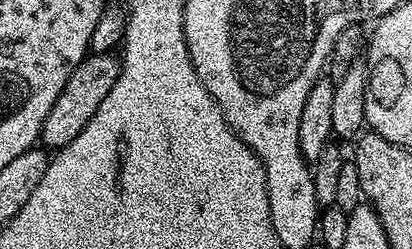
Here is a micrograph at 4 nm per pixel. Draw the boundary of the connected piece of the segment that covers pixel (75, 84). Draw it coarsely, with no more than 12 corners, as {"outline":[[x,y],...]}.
{"outline":[[89,53],[70,73],[39,142],[70,145],[118,81],[115,54]]}

